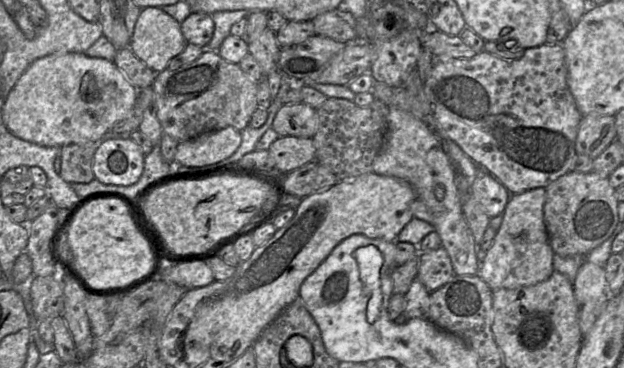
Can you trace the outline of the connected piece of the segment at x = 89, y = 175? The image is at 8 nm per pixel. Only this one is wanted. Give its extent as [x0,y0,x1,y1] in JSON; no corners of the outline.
[54,143,100,184]

